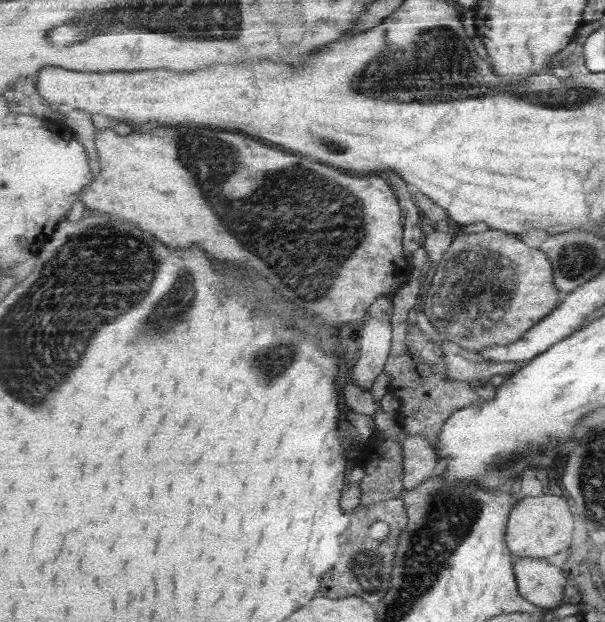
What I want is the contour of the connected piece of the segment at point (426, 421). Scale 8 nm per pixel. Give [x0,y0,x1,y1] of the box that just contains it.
[385,321,484,453]

